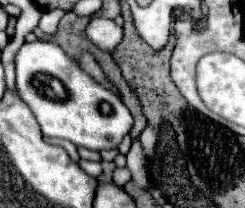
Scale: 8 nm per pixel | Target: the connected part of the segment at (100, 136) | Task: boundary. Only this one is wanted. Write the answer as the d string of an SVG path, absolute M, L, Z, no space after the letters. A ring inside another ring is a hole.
M34 41L26 43L16 55L16 91L20 99L30 107L34 113L42 135L44 137L58 137L68 139L78 147L86 147L92 151L102 149L116 149L126 133L132 129L132 115L122 103L122 99L106 89L102 83L94 81L74 59L70 59L64 49L56 43L48 41ZM34 73L46 73L62 81L66 89L66 99L54 101L42 97L30 83Z

